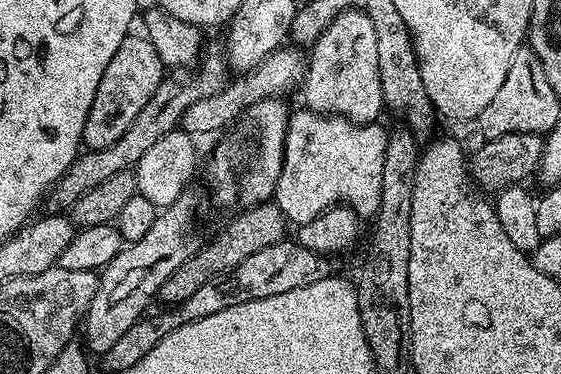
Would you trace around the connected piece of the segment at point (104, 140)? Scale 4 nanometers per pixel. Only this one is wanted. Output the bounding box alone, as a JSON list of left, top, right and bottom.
[81,35,167,150]

